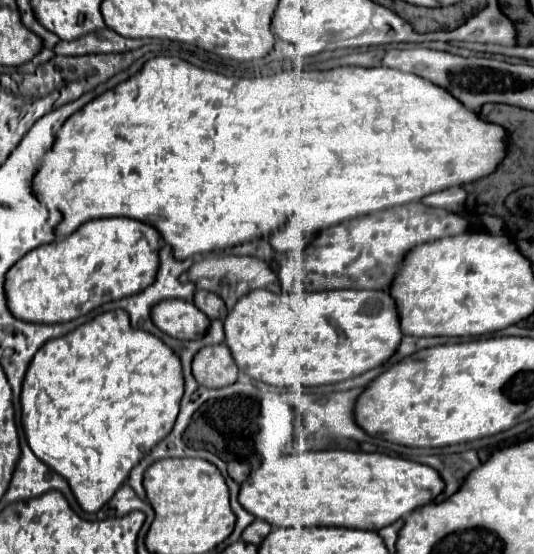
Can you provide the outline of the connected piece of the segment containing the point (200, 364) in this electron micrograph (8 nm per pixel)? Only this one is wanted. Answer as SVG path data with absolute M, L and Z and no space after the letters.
M222 343L200 349L192 361L192 373L200 385L220 389L236 383L240 369L234 363L228 345Z

